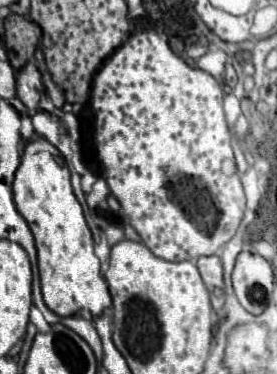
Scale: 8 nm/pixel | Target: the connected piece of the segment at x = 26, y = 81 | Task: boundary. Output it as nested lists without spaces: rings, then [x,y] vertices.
[[[26,64],[18,76],[16,76],[16,92],[18,92],[18,98],[22,100],[22,104],[26,108],[30,108],[32,112],[40,108],[40,98],[42,98],[42,76],[40,72],[36,70],[34,64]]]

